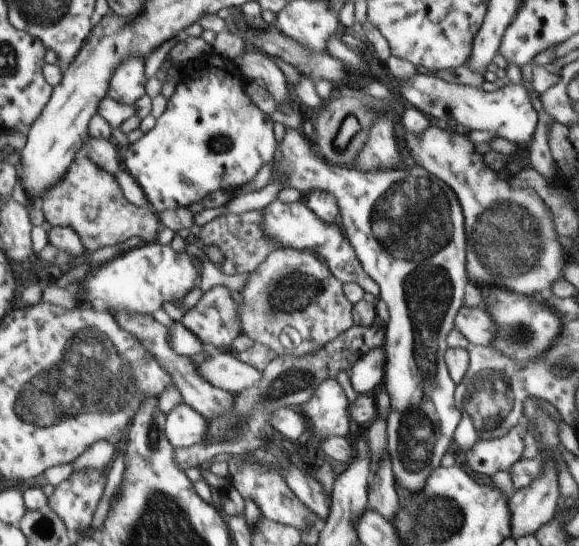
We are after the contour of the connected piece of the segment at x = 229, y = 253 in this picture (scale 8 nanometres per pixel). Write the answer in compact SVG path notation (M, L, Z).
M264 209L247 211L242 214L227 213L220 215L202 225L196 244L200 249L204 249L206 246L219 248L223 259L216 267L226 275L253 272L268 253L282 249L280 243L266 239L266 235L262 231L262 217L264 217Z

